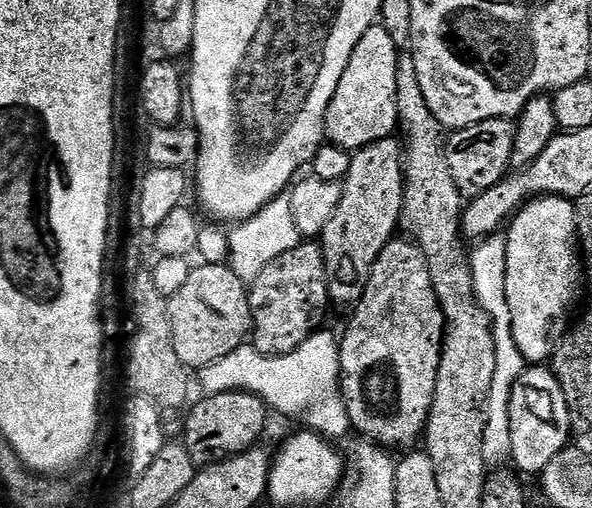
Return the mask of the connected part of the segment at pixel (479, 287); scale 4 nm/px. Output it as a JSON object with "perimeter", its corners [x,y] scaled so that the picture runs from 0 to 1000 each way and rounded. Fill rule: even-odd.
{"perimeter":[[[853,457],[829,459],[806,476],[807,482],[792,500],[797,526],[801,571],[814,610],[828,624],[834,644],[838,675],[838,738],[828,772],[828,791],[821,797],[821,846],[818,848],[818,896],[823,909],[855,907],[861,896],[861,780],[872,746],[878,746],[882,728],[892,713],[873,687],[865,656],[865,628],[860,624],[858,589],[855,587],[855,528],[858,526],[858,486]]]}

